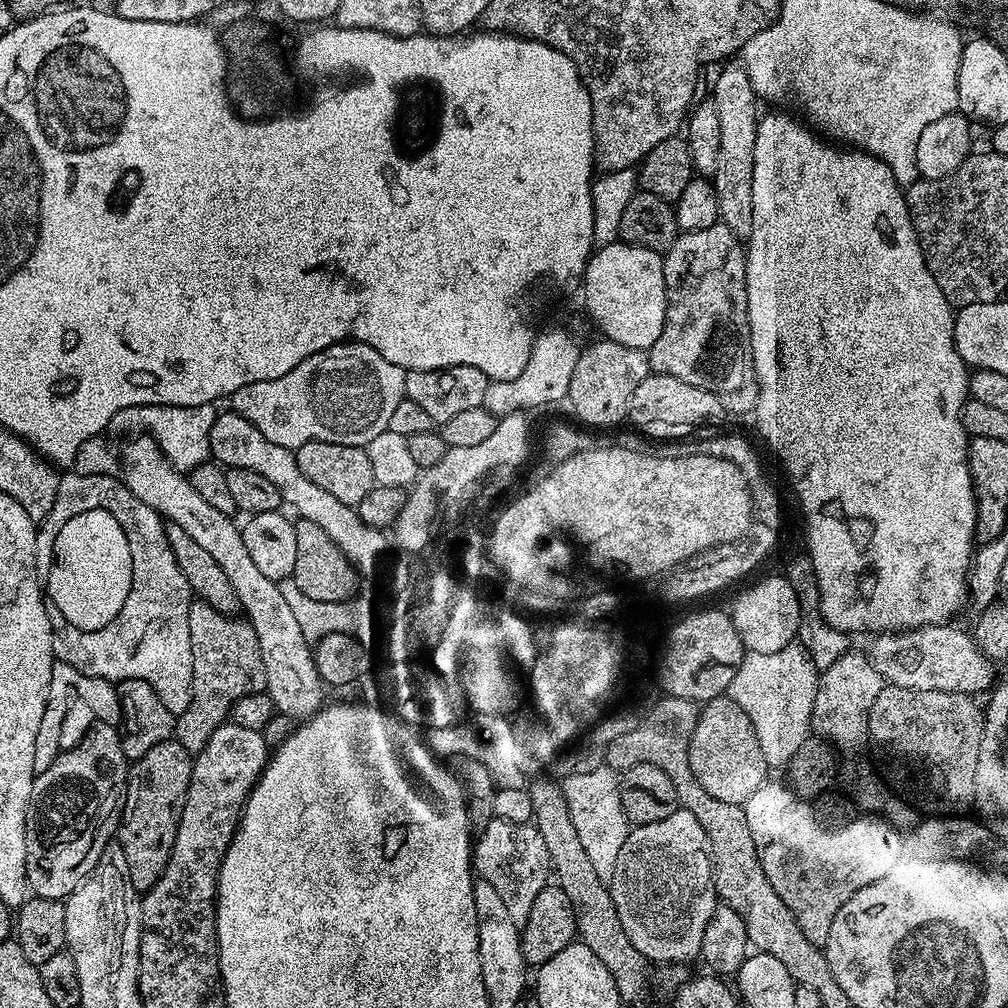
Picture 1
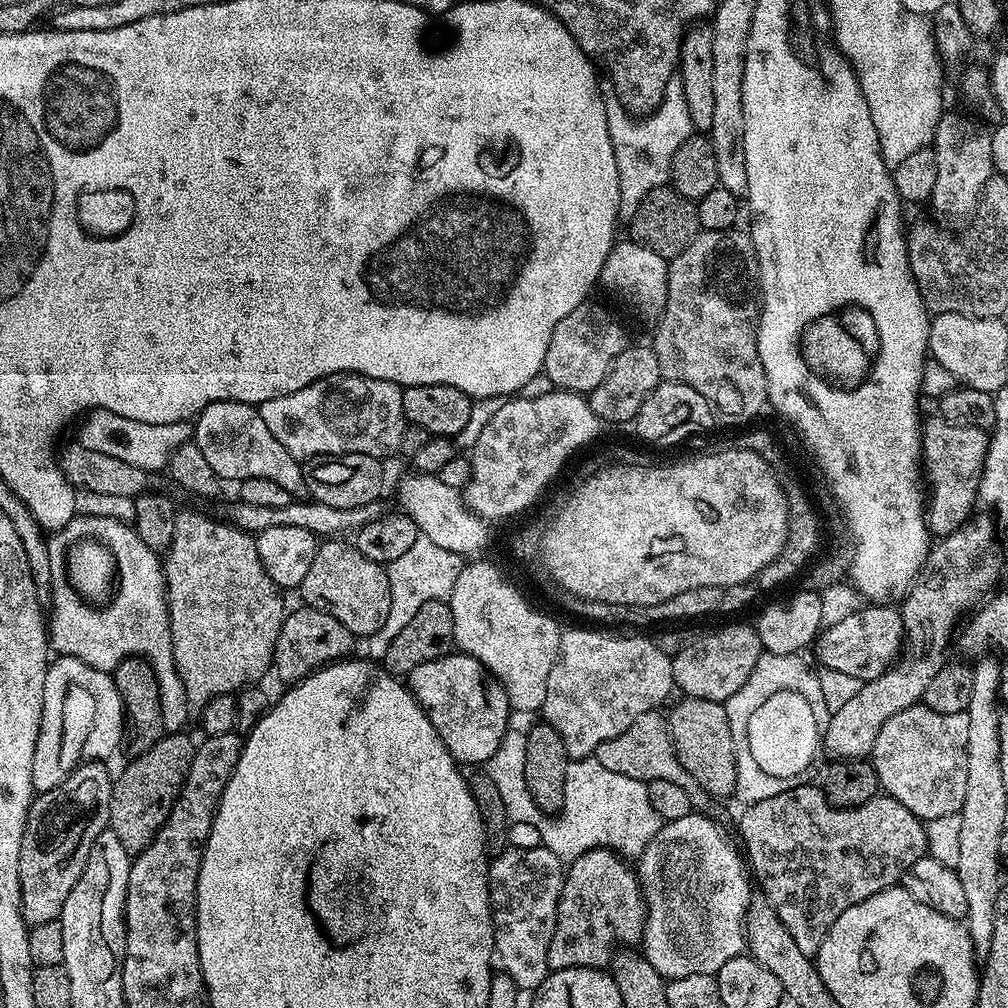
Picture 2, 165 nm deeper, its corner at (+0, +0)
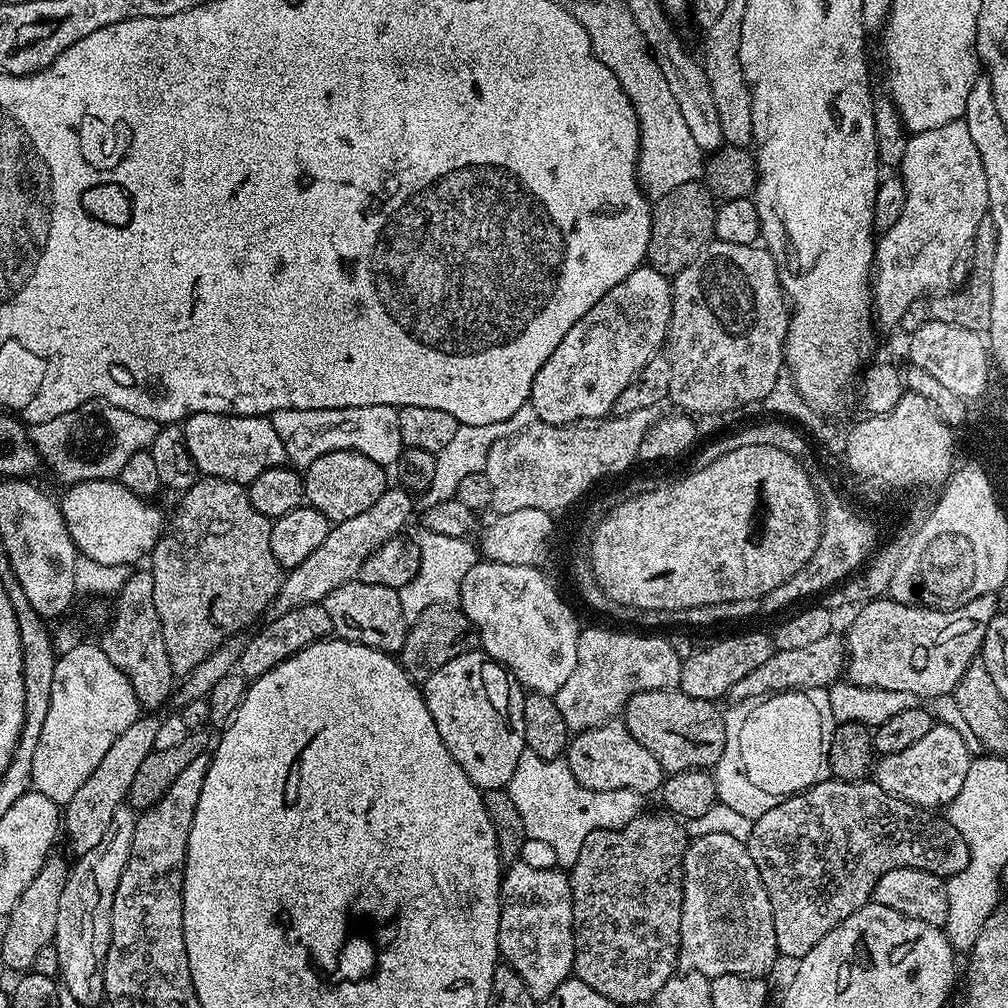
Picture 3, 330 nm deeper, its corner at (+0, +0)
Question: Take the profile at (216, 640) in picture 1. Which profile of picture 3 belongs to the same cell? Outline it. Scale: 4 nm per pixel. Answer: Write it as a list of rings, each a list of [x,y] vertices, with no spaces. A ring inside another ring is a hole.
[[[201,475],[194,482],[194,486],[190,486],[179,497],[180,505],[176,508],[176,513],[170,516],[166,527],[161,532],[158,542],[152,548],[150,553],[150,571],[154,578],[154,610],[158,610],[158,622],[162,626],[162,642],[166,642],[166,654],[170,654],[170,666],[173,673],[177,677],[183,678],[188,672],[194,670],[196,666],[204,658],[206,658],[216,647],[219,646],[228,636],[235,632],[243,632],[251,629],[256,619],[263,617],[267,610],[267,606],[278,594],[282,579],[282,569],[279,562],[274,558],[274,552],[270,550],[270,530],[272,529],[272,521],[267,516],[258,514],[258,510],[254,510],[254,506],[250,506],[250,498],[248,497],[248,489],[238,482],[230,482],[226,478],[218,478],[217,476]]]

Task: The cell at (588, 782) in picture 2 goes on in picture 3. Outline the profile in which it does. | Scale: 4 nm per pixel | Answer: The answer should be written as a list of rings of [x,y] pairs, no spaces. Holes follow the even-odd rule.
[[[540,755],[536,760],[524,760],[519,758],[517,769],[511,775],[506,791],[513,799],[514,806],[517,807],[518,814],[522,817],[524,835],[526,838],[541,839],[542,842],[549,843],[555,852],[557,865],[564,870],[570,870],[578,860],[579,851],[586,840],[586,834],[590,834],[599,828],[624,828],[634,818],[638,818],[645,811],[645,797],[634,790],[614,790],[613,792],[599,792],[582,787],[574,778],[573,771],[570,770],[567,757],[544,760]]]

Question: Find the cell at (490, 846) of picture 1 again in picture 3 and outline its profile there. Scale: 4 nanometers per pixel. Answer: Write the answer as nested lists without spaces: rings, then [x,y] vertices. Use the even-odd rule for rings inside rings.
[[[522,863],[509,864],[500,878],[500,925],[498,926],[498,946],[503,963],[514,969],[526,982],[533,1000],[539,1002],[550,998],[564,980],[573,975],[574,962],[574,906],[572,905],[572,882],[567,871],[559,867],[537,870],[535,866]]]

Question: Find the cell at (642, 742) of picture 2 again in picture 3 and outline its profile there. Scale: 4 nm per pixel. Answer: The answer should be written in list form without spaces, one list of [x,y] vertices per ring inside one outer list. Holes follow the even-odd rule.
[[[613,718],[597,728],[588,728],[585,732],[577,732],[568,741],[566,757],[574,778],[582,787],[599,792],[614,790],[634,790],[641,794],[655,793],[663,784],[665,771],[663,766],[630,734],[623,719]]]

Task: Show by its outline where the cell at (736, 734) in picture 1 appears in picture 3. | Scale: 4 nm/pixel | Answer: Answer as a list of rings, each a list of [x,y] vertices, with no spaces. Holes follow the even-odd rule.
[[[663,688],[662,690],[645,690],[636,692],[629,698],[624,706],[622,719],[624,724],[658,758],[658,762],[663,766],[665,773],[681,772],[691,768],[703,768],[705,770],[715,769],[718,758],[722,758],[722,750],[726,746],[726,730],[724,729],[724,717],[721,709],[716,709],[717,705],[711,700],[702,698],[690,698],[685,692]]]

